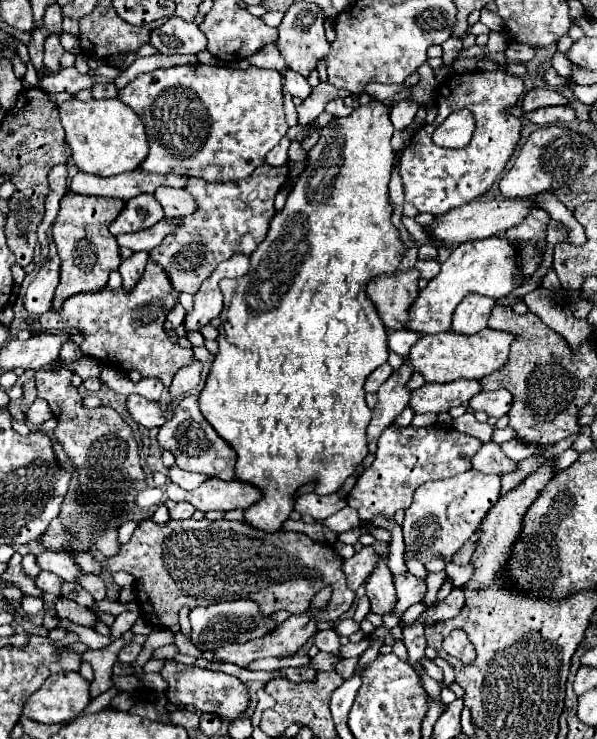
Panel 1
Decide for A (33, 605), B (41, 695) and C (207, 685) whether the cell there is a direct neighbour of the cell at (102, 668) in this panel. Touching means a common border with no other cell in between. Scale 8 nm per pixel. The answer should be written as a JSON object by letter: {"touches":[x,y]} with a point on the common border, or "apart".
{"A":"apart","B":{"touches":[90,690]},"C":"apart"}

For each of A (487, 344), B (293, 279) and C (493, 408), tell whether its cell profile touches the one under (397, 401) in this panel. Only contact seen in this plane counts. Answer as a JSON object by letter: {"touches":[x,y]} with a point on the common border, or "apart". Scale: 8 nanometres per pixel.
{"A":{"touches":[410,365]},"B":{"touches":[366,427]},"C":"apart"}

